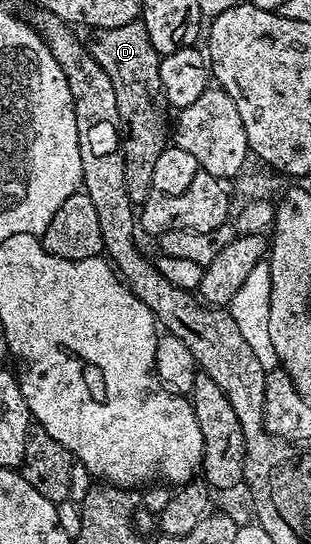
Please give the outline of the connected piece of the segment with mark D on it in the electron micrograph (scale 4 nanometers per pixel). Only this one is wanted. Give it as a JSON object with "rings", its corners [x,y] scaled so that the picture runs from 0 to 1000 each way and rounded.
{"rings":[[[453,37],[415,40],[386,51],[315,55],[309,66],[315,85],[289,85],[289,101],[309,118],[322,118],[322,125],[334,125],[334,132],[347,132],[373,169],[373,199],[386,199],[399,241],[386,281],[405,296],[405,351],[421,371],[453,375],[495,346],[489,316],[502,309],[502,294],[514,294],[514,279],[527,279],[540,267],[540,189],[514,147],[514,103],[502,88],[489,88],[476,51],[463,51]]]}

